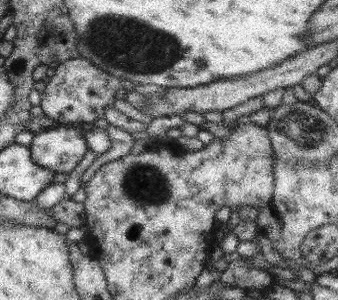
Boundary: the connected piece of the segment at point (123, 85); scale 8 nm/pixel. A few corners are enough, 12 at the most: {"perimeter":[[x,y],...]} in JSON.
{"perimeter":[[85,58],[58,64],[41,94],[62,126],[104,119],[138,85]]}

